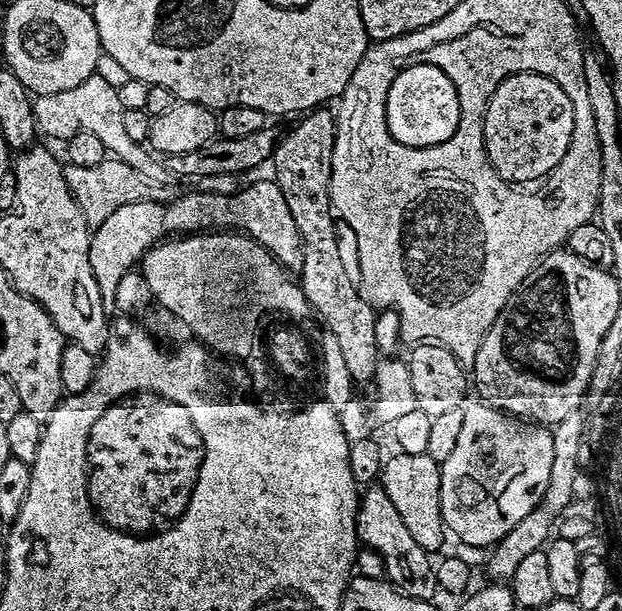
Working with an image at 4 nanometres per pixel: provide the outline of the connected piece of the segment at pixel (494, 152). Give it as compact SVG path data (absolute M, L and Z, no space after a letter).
M524 71L496 86L484 114L484 150L496 174L509 184L543 179L565 155L573 136L573 102L550 77Z

